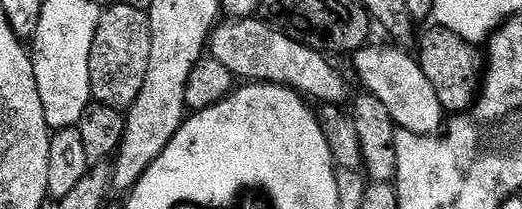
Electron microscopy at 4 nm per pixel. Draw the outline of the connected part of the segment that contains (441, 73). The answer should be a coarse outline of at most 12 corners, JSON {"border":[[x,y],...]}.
{"border":[[432,25],[419,67],[444,111],[474,106],[485,73],[476,43]]}

